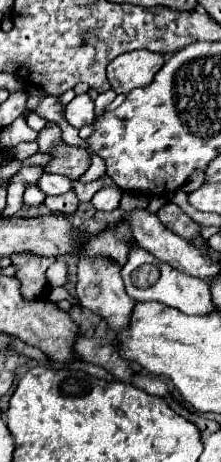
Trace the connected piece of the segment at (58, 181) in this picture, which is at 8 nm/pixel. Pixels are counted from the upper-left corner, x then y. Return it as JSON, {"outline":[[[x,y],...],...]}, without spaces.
{"outline":[[[43,173],[39,179],[39,189],[47,195],[63,195],[63,193],[73,189],[73,183],[71,183],[71,179],[63,177],[63,175]]]}

